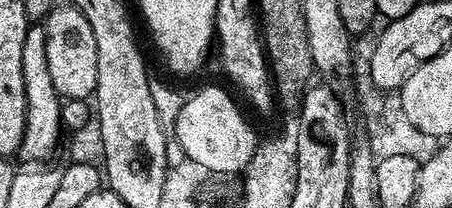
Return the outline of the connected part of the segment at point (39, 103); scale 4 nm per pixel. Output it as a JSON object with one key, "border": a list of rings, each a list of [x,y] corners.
{"border":[[[35,22],[28,27],[25,34],[25,50],[21,54],[21,74],[25,78],[25,98],[27,99],[27,117],[21,146],[17,153],[23,162],[47,162],[55,152],[55,143],[59,140],[61,98],[55,92],[49,78],[49,62],[45,58],[47,35],[42,23]]]}

